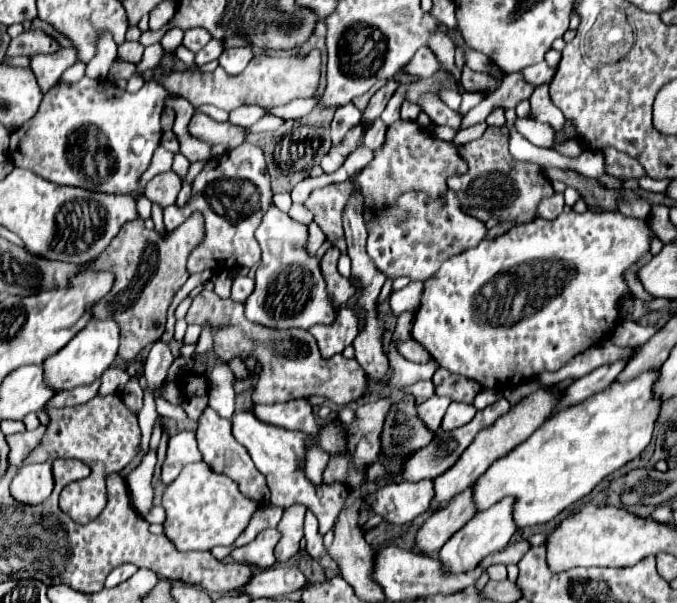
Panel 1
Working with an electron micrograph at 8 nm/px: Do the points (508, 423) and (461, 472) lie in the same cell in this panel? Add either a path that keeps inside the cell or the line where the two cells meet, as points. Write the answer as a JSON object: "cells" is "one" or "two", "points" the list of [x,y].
{"cells":"one","points":[[486,447]]}

